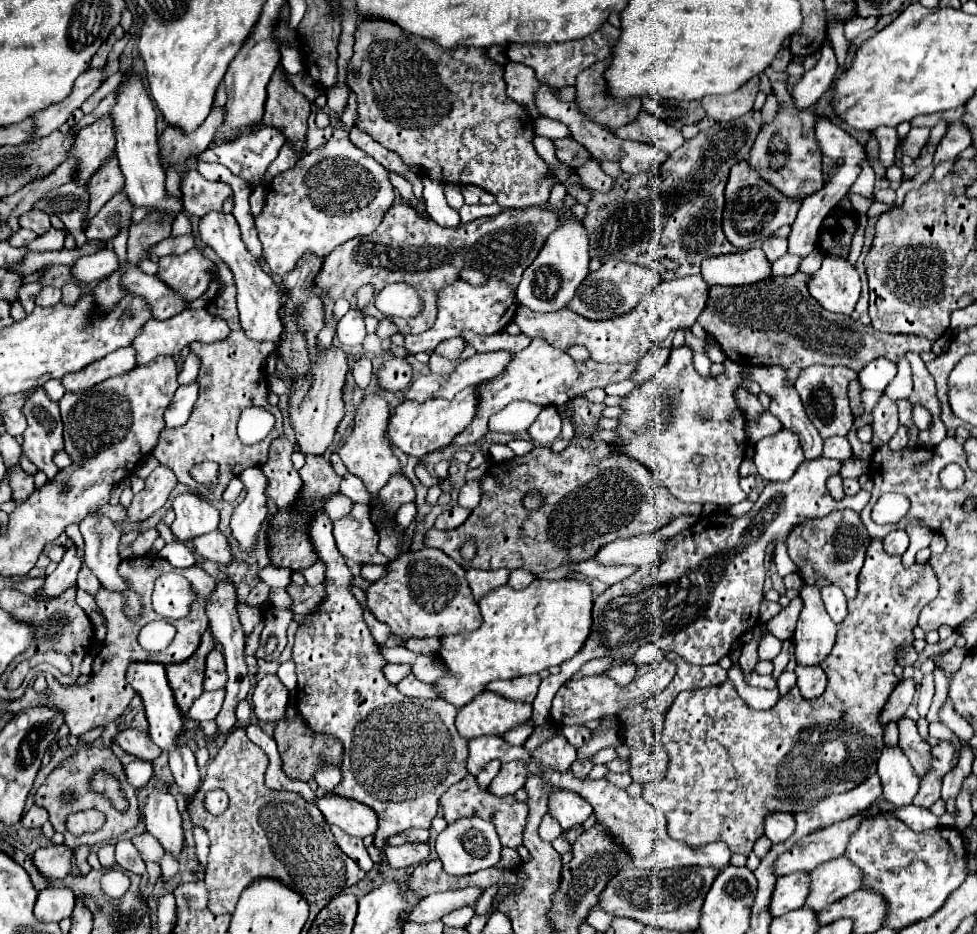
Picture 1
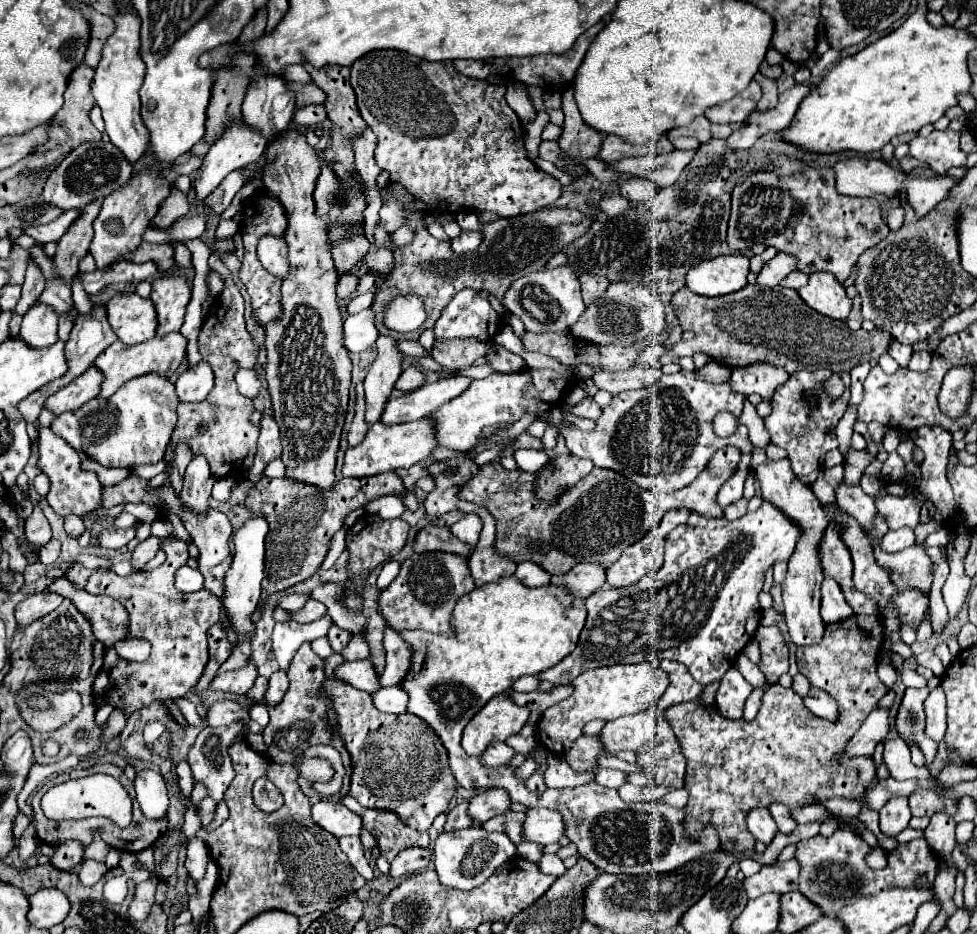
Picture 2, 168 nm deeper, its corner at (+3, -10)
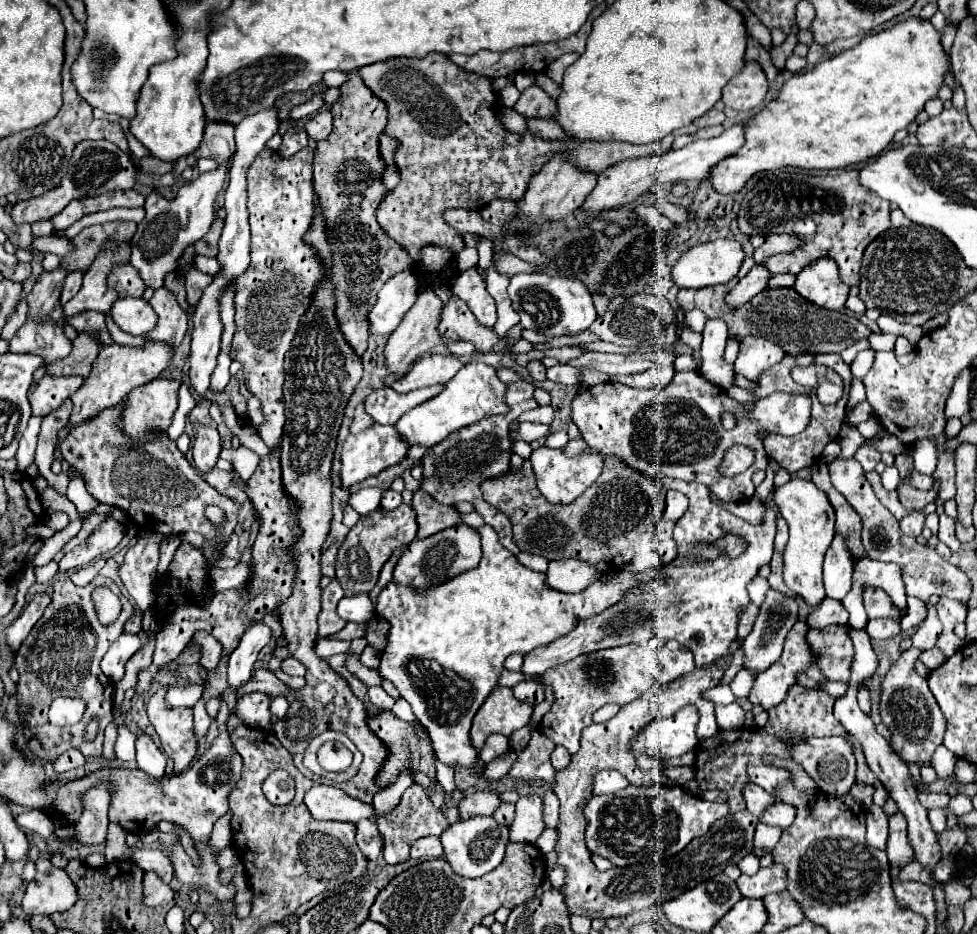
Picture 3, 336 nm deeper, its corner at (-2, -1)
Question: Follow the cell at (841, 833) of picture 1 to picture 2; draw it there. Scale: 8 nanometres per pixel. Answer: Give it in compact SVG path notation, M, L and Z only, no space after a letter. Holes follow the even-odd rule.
M789 859L785 863L765 865L761 867L759 873L743 881L749 899L757 899L759 895L765 893L783 895L789 891L797 891L797 885L799 885L799 863L795 859Z

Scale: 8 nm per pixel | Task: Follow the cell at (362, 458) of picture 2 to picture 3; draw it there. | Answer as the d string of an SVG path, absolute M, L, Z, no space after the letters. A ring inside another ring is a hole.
M372 424L370 428L362 430L360 434L350 434L342 448L342 484L348 488L356 482L362 482L370 476L376 476L388 466L394 466L402 462L408 456L408 450L412 446L398 434L396 426L382 426Z

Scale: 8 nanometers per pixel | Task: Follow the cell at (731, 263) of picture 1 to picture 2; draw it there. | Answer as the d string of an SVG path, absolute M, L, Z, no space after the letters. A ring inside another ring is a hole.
M719 255L715 259L705 259L691 267L685 275L685 287L697 295L717 295L713 291L739 291L747 285L749 257L737 255Z

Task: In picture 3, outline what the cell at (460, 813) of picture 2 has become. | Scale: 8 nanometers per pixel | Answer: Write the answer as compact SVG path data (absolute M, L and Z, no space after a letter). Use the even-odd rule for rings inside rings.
M412 784L400 798L400 804L386 816L374 812L374 818L376 818L376 824L378 824L378 830L382 832L384 836L384 842L386 842L386 848L384 848L384 860L388 864L400 864L404 860L408 860L408 854L410 854L410 844L418 838L424 838L424 836L440 836L450 824L458 822L460 820L460 814L458 814L458 808L448 808L448 818L430 804L430 800L426 798L426 794L422 792L420 786Z

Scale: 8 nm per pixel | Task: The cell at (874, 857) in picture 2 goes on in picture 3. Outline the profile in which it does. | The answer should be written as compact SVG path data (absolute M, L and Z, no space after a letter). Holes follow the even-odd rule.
M872 804L868 808L866 820L868 820L868 834L866 834L868 846L878 848L878 850L886 850L886 842L888 842L888 818L886 818L884 810L880 806Z

